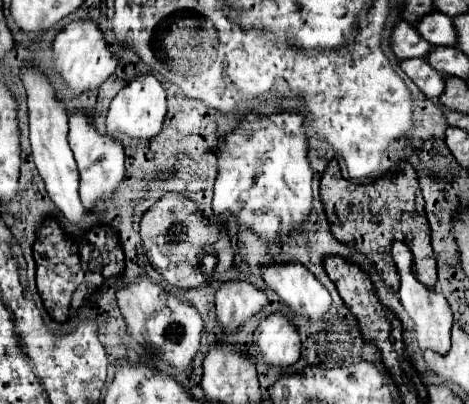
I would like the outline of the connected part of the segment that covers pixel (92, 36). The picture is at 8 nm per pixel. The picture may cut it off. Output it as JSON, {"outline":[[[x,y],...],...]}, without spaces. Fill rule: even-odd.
{"outline":[[[89,19],[71,21],[69,25],[65,25],[53,41],[53,51],[57,73],[61,73],[65,83],[75,91],[89,91],[99,87],[119,65],[119,57],[109,51],[103,31]]]}

